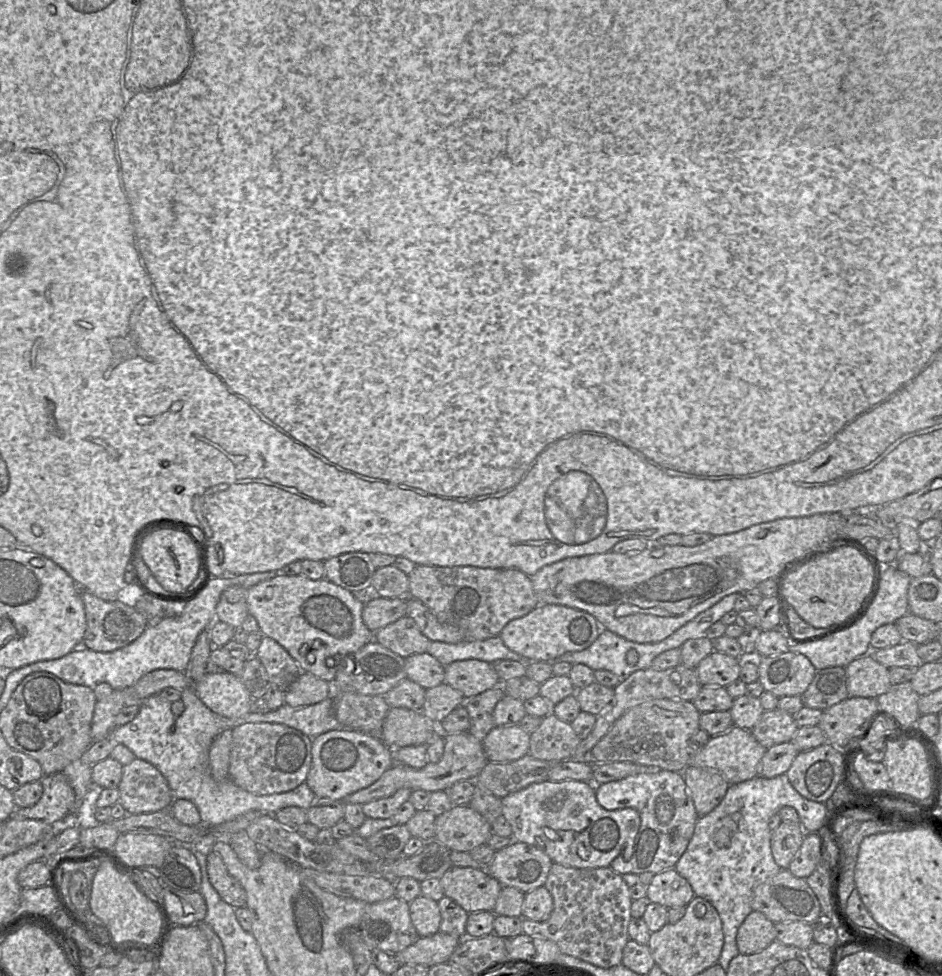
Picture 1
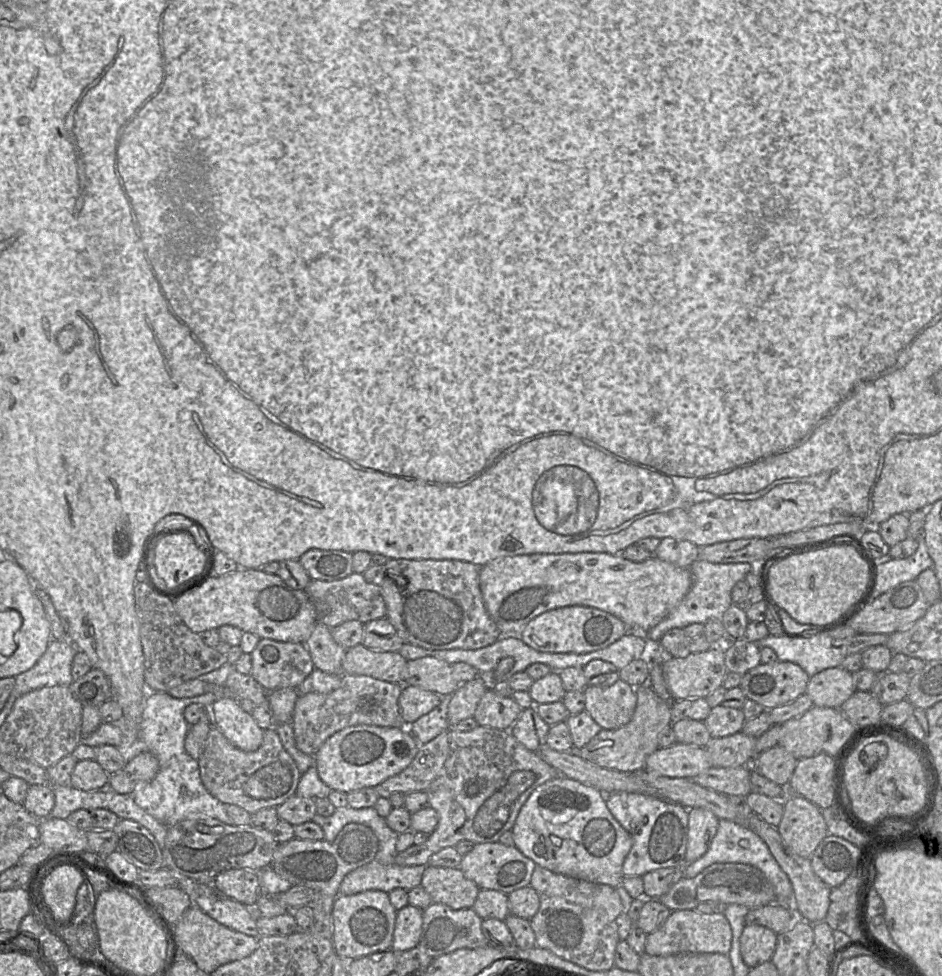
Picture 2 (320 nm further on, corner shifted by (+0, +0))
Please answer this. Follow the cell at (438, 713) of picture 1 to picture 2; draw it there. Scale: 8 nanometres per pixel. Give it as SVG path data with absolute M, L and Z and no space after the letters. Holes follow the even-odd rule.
M404 685L398 699L403 725L409 726L441 702L441 696L418 686Z

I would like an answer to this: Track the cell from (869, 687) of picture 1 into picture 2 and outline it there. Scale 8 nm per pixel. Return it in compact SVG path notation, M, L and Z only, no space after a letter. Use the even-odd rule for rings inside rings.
M834 667L810 677L806 694L814 706L839 709L856 688L852 673L842 667Z

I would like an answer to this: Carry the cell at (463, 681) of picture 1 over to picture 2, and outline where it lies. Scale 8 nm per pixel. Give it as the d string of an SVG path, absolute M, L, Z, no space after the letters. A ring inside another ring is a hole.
M422 657L407 661L407 678L404 685L418 686L443 696L454 693L460 684L454 678L449 663L434 657Z

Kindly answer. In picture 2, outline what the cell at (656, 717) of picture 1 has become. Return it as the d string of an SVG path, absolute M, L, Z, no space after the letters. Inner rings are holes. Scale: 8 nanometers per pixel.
M648 683L634 688L637 703L631 720L618 729L601 729L586 745L576 750L583 759L603 768L635 772L644 769L648 756L660 748L661 733L673 724L672 702L661 699Z

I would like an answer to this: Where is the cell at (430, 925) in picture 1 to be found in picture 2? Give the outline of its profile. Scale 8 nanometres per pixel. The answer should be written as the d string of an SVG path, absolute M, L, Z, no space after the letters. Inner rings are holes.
M410 904L397 911L391 949L397 954L418 946L423 923L423 910Z

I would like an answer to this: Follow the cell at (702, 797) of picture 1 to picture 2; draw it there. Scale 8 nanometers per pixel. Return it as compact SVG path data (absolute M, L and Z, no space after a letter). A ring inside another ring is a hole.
M704 808L688 809L688 817L688 843L685 864L696 861L707 852L719 825L719 818Z

